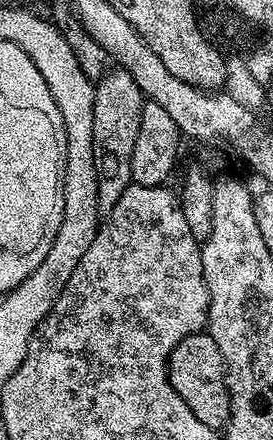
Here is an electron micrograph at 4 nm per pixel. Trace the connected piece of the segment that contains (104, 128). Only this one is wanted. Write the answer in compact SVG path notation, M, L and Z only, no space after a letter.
M113 69L102 75L96 89L93 144L99 185L99 213L104 217L115 209L115 201L123 197L123 189L133 182L131 157L135 153L135 137L139 137L139 117L147 100L131 73L122 69Z

